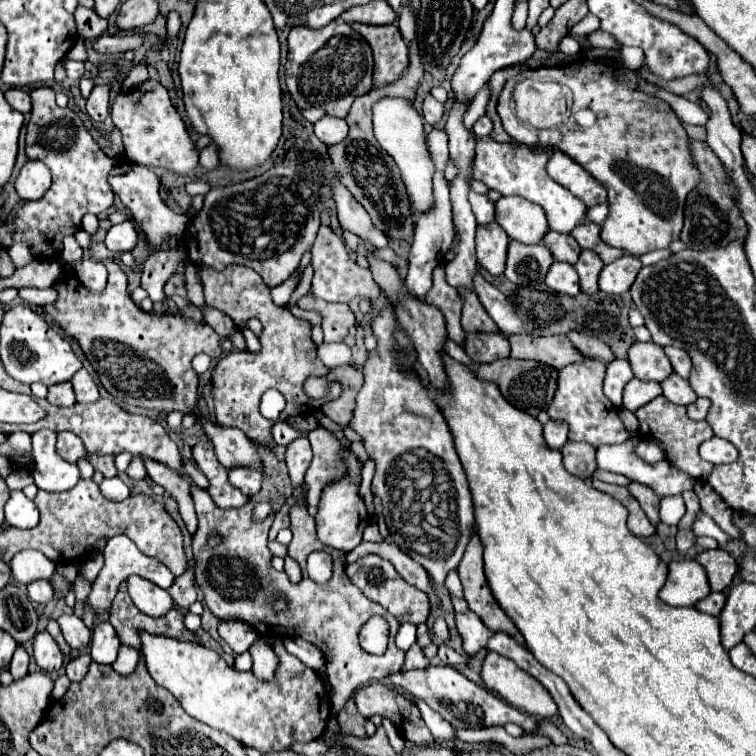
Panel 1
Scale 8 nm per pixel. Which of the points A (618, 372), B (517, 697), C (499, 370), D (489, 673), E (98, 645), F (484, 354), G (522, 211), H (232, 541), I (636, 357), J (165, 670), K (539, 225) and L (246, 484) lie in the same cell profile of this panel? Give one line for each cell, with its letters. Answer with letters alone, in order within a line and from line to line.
A
B D
C
E
F
G K
H
I
J
L

